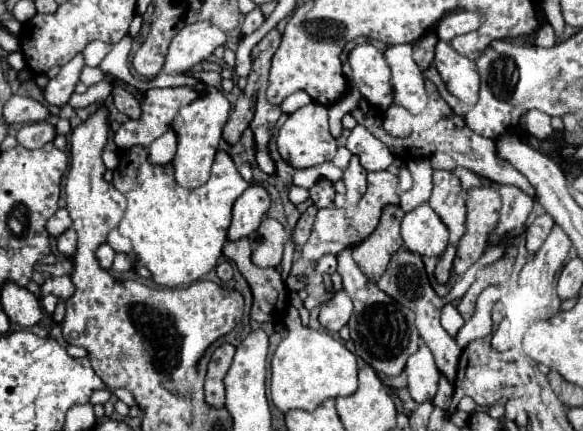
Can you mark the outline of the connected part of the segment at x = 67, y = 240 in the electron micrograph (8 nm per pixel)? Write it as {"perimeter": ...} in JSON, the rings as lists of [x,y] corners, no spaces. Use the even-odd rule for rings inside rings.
{"perimeter":[[[67,229],[65,233],[61,233],[57,237],[57,249],[67,257],[71,257],[75,253],[75,249],[77,249],[77,233],[75,233],[75,229]]]}

